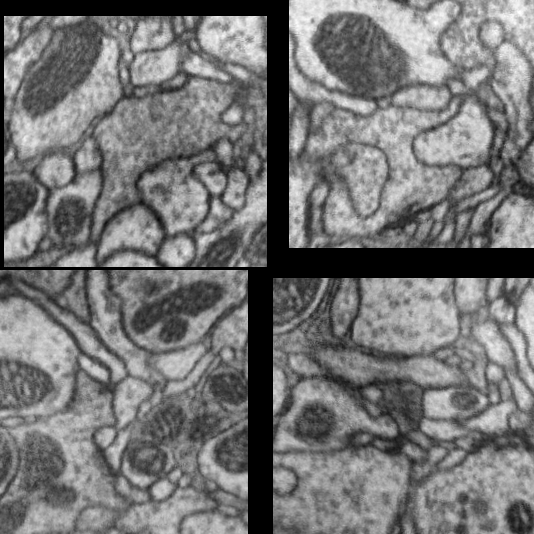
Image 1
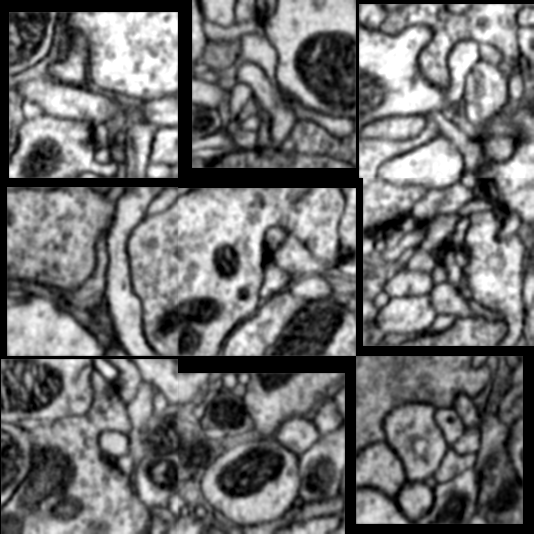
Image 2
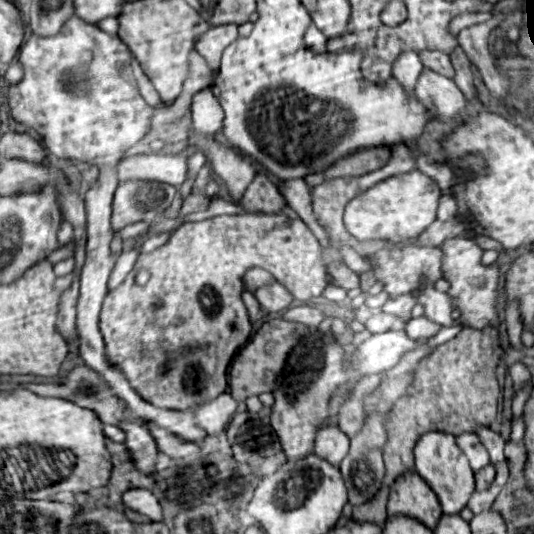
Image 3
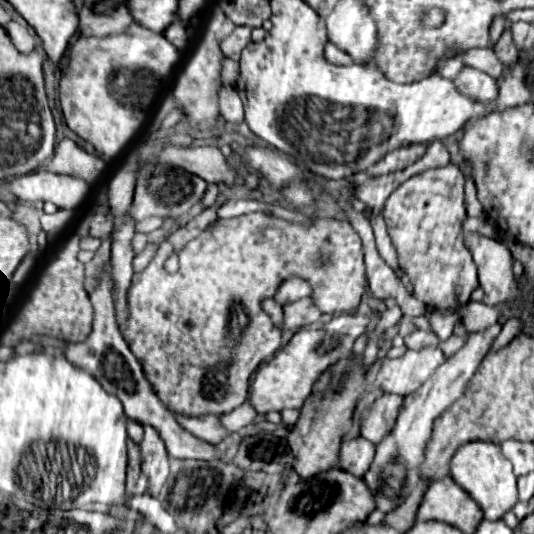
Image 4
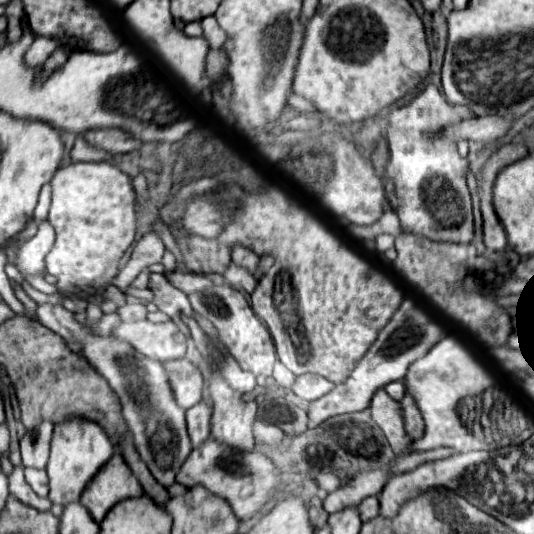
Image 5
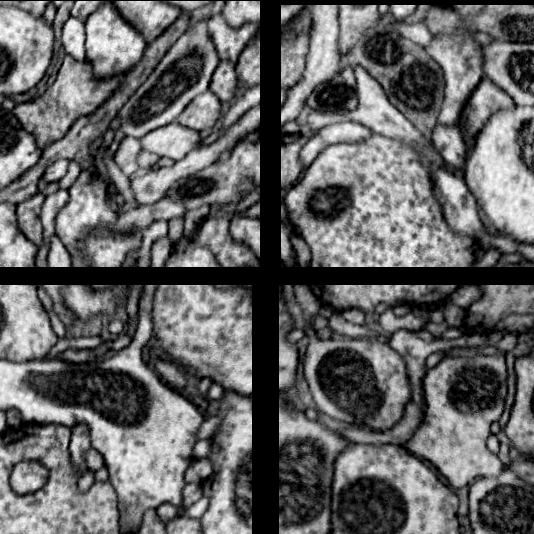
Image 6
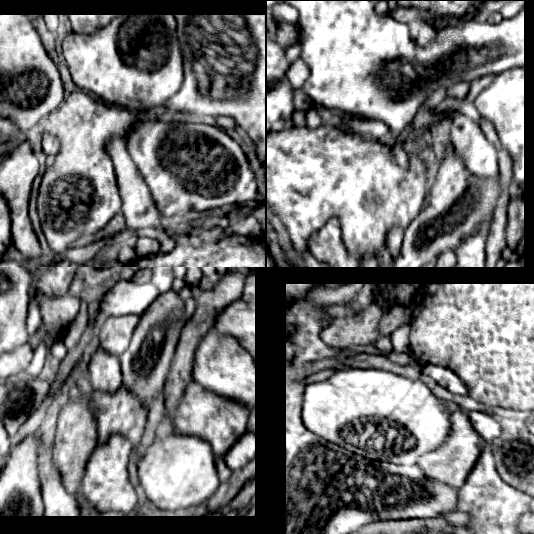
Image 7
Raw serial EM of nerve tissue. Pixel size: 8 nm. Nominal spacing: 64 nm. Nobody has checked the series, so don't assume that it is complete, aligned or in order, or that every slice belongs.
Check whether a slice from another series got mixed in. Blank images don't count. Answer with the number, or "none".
none

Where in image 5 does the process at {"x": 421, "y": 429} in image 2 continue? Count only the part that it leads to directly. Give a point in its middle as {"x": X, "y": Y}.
{"x": 75, "y": 455}

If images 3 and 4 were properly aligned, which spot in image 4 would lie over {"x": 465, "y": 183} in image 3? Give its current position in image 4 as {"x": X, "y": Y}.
{"x": 491, "y": 174}

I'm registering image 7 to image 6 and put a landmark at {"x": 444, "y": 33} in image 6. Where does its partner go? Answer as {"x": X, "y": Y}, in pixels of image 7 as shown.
{"x": 513, "y": 511}

